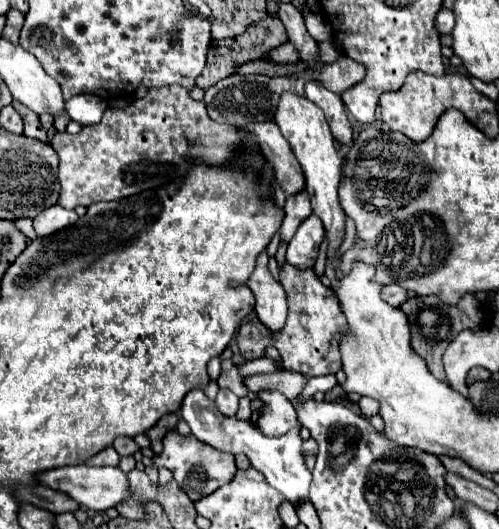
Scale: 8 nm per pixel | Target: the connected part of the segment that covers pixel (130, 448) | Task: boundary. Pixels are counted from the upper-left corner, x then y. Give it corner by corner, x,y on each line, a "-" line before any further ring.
123,436
119,440
115,440
113,448
119,452
119,456
133,456
139,450
139,446
135,444
133,438
123,438

